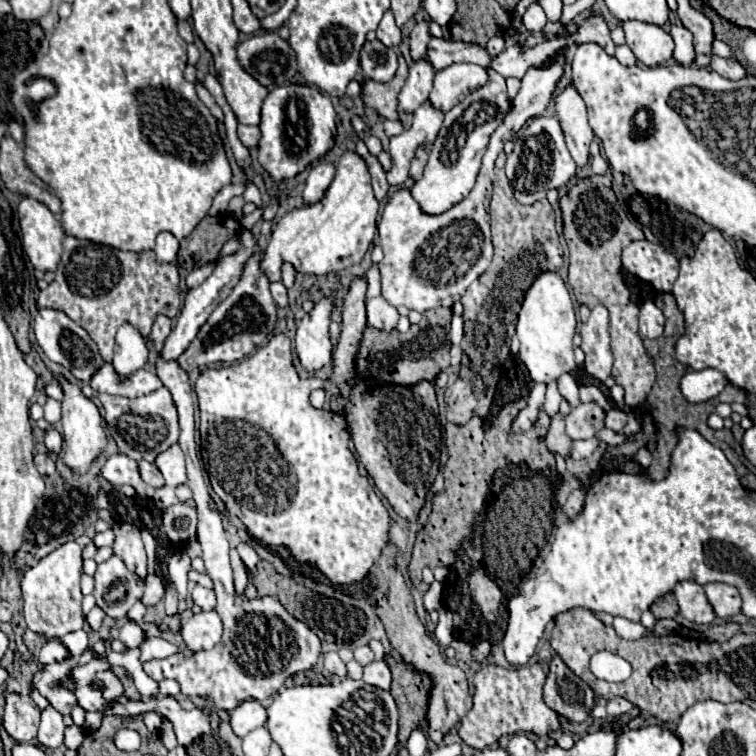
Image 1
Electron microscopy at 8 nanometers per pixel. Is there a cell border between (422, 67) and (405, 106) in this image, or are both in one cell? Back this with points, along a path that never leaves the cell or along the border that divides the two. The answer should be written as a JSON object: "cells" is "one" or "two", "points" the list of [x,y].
{"cells":"one","points":[[414,69]]}

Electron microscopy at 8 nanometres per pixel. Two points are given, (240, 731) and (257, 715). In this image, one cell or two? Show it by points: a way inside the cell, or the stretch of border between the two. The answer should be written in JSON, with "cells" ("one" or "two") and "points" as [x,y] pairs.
{"cells":"one","points":[[248,723]]}

